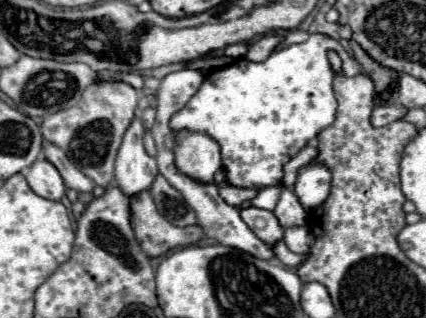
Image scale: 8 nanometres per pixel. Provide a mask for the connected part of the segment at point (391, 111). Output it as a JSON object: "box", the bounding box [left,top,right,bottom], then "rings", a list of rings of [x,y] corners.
{"box":[371,106,407,126],"rings":[[[381,106],[381,108],[375,108],[373,114],[371,114],[371,124],[373,126],[387,126],[399,118],[403,118],[407,110],[401,108],[401,106]]]}

